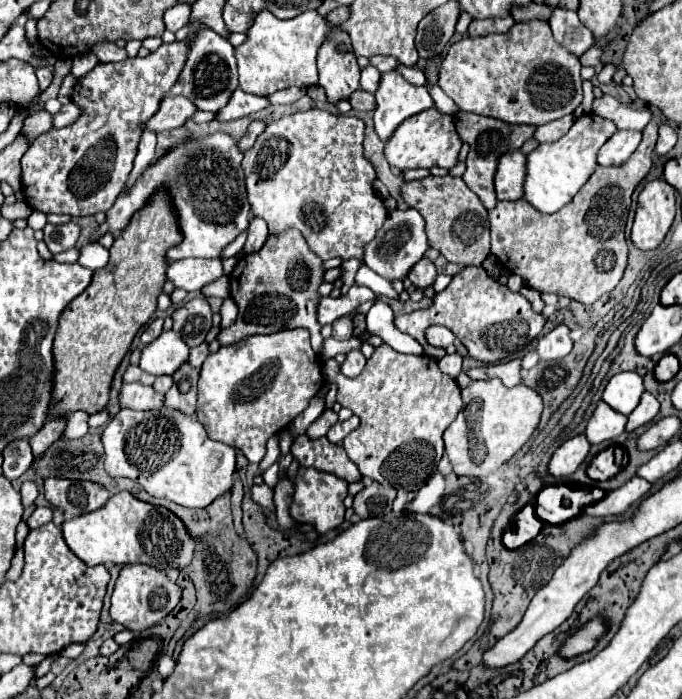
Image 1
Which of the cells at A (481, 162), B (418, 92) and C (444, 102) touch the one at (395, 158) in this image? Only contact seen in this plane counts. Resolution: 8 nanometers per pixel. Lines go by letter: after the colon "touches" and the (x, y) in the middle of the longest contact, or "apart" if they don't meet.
A: touches (456, 130)
B: touches (408, 118)
C: touches (443, 112)

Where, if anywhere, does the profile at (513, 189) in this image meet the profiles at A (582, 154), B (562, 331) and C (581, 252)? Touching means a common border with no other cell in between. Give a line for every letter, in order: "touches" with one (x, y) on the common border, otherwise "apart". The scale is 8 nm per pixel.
A: touches (524, 177)
B: apart
C: touches (509, 199)

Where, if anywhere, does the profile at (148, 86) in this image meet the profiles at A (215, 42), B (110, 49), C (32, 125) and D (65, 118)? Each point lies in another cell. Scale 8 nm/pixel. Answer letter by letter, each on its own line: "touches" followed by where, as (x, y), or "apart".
A: touches (181, 69)
B: touches (113, 61)
C: touches (40, 134)
D: touches (74, 120)

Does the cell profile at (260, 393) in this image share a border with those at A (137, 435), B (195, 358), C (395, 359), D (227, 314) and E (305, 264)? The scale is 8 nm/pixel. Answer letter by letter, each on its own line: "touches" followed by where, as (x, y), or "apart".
A: touches (209, 436)
B: touches (204, 360)
C: touches (322, 373)
D: apart
E: touches (277, 332)

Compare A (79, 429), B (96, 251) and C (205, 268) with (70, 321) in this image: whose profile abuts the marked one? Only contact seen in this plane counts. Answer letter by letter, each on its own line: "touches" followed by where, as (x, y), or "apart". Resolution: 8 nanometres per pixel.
A: touches (78, 411)
B: touches (106, 264)
C: touches (166, 270)

